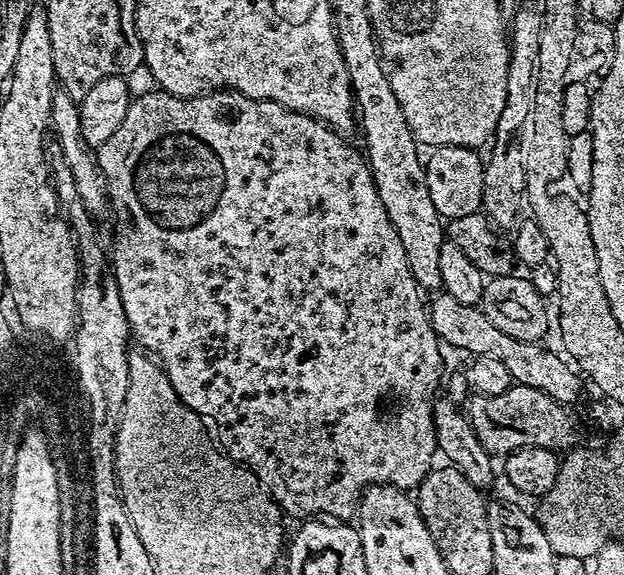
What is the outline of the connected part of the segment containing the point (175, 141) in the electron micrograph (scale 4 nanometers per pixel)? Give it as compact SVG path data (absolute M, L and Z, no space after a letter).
M232 89L200 93L195 97L177 97L165 91L151 91L148 95L131 100L128 115L124 115L124 123L120 123L120 127L116 127L116 135L112 135L112 139L108 139L96 149L98 165L102 168L113 208L116 213L118 209L118 217L122 220L122 226L119 227L118 234L114 237L112 268L120 291L120 299L124 303L124 315L130 324L133 340L135 342L138 340L142 344L139 346L145 352L157 358L162 369L168 375L176 395L188 408L193 409L203 418L211 419L210 417L214 417L212 429L222 452L238 464L251 469L258 476L258 481L262 486L269 491L270 497L278 504L283 514L290 516L291 513L292 516L298 517L297 519L310 519L315 515L325 515L330 519L353 518L363 493L372 485L395 485L397 489L417 490L435 464L434 457L436 458L438 453L432 407L436 400L436 394L439 392L439 390L437 391L438 380L441 382L444 377L444 372L442 373L443 346L430 322L427 302L408 267L408 259L404 255L404 243L400 243L400 235L396 235L396 227L392 227L392 219L388 219L388 211L384 211L384 203L380 203L380 195L376 191L374 176L370 174L370 166L365 156L359 150L357 153L342 137L345 136L341 132L331 129L326 122L319 121L318 118L309 113L298 113L297 110L289 109L276 101L257 101L243 93L236 93Z

